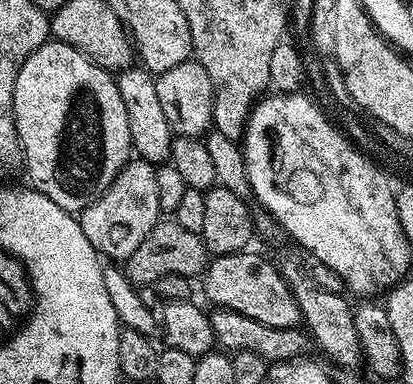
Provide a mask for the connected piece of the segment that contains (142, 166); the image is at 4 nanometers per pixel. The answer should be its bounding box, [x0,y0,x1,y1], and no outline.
[79,160,163,263]

